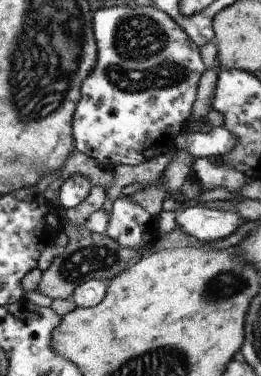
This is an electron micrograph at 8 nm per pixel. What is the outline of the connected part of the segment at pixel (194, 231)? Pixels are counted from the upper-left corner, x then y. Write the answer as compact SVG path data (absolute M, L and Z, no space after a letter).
M200 205L177 211L175 222L179 229L201 242L224 239L245 223L237 213L207 209Z

